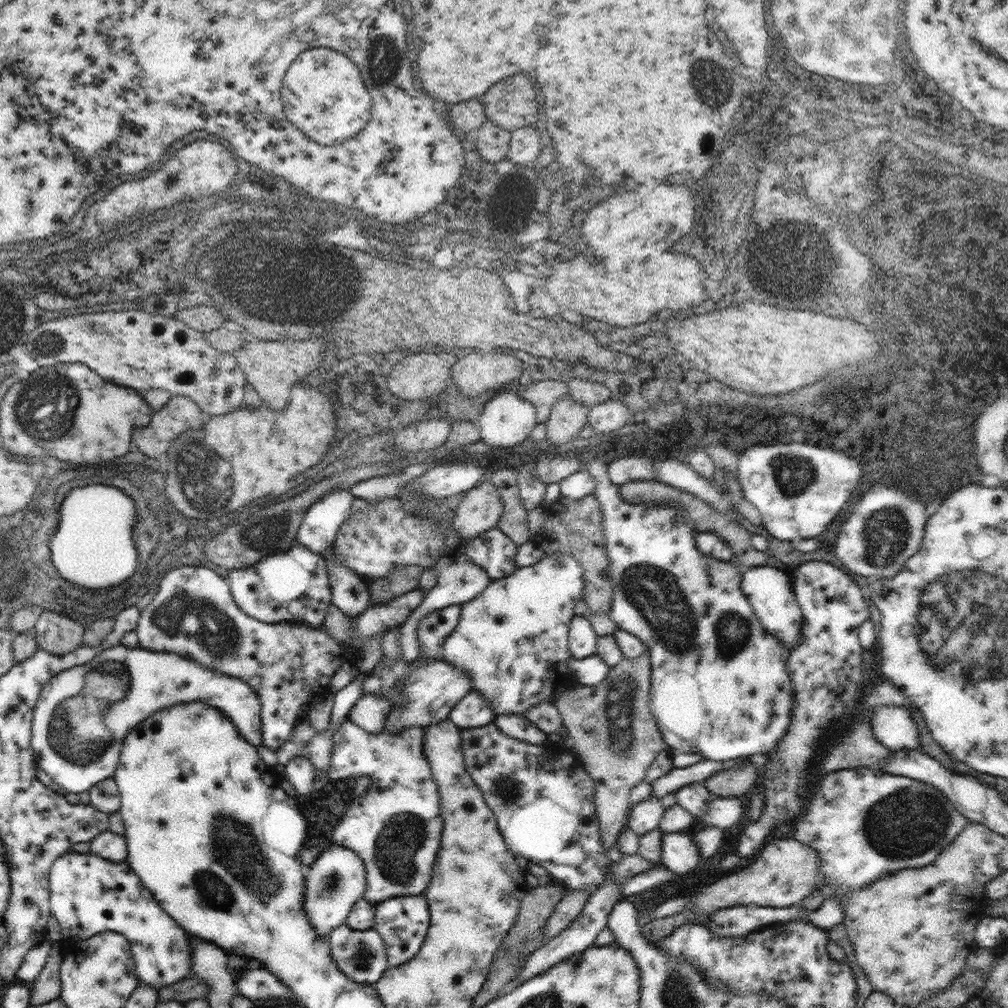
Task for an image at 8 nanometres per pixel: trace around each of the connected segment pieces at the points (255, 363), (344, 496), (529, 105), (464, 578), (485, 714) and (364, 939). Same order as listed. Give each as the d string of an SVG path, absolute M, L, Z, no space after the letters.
M273 340L273 342L247 342L245 346L235 352L237 366L243 370L247 384L255 388L255 392L261 396L263 406L267 406L271 412L283 412L291 398L291 388L303 380L303 376L309 376L307 372L321 366L321 348L319 340L305 340L305 342L293 342L293 340Z
M335 490L311 504L297 530L295 544L309 548L315 554L327 552L339 528L351 516L351 500L349 490Z
M515 74L495 82L481 96L481 104L485 108L487 120L511 134L537 122L539 106L535 96L537 92L533 90L533 84L527 82L523 74Z
M449 530L449 534L447 534L447 540L445 540L445 550L443 550L443 554L439 556L439 560L437 560L437 582L435 582L435 586L431 588L431 590L427 590L425 592L425 598L421 600L421 604L409 614L409 618L403 622L403 624L399 624L397 626L397 630L399 630L399 634L397 634L397 646L399 646L399 654L401 654L401 660L403 662L415 662L417 658L419 658L419 638L417 638L417 628L419 628L419 624L421 624L421 620L427 616L427 614L431 614L431 612L437 612L437 610L441 610L441 608L447 608L447 606L451 606L451 604L465 604L465 602L469 602L469 600L473 600L475 596L479 596L489 584L491 584L491 578L487 576L487 572L481 568L481 566L477 566L477 564L473 564L473 562L467 562L465 560L465 546L467 546L467 542L469 540L463 540L457 532L453 532L453 530Z
M469 692L463 700L459 700L459 704L455 704L455 708L449 714L449 720L461 730L479 728L479 726L493 724L495 714L489 710L487 702L477 692Z
M343 924L339 928L335 928L329 936L329 950L331 950L331 958L335 960L335 966L339 972L343 972L349 980L357 982L357 984L377 984L377 980L383 976L383 972L387 970L387 950L385 950L385 942L379 936L377 930L353 930L351 926Z

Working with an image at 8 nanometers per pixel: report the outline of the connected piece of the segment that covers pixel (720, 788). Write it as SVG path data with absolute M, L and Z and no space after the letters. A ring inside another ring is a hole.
M741 766L729 768L709 776L703 786L717 798L731 798L731 796L749 796L755 788L755 778L759 774L759 766Z

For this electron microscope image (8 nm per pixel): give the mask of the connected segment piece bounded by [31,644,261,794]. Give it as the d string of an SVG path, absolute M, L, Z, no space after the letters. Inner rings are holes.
M119 644L103 650L85 666L59 672L59 676L45 684L33 712L31 752L37 768L45 770L67 792L79 794L115 774L123 740L143 718L165 706L191 702L219 710L247 744L253 748L261 746L259 704L247 684L223 674L213 674L173 652L149 652L139 646L129 650ZM85 686L89 686L93 698L85 696ZM77 696L83 698L79 708L67 710L61 706L65 700L77 702Z

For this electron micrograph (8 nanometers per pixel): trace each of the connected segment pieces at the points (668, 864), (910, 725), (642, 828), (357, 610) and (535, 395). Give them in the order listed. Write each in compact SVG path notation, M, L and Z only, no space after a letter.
M671 832L663 834L661 840L661 864L679 876L687 870L695 870L701 860L699 844L691 832Z
M879 704L871 716L873 738L883 744L885 750L915 750L919 748L917 728L907 708L893 708L891 704Z
M651 794L647 800L641 800L637 804L631 804L627 826L637 836L643 836L647 830L655 830L659 826L659 820L663 816L663 810L665 808L661 806L661 800L655 794Z
M327 562L327 572L331 580L331 604L335 604L347 616L359 618L369 608L367 584L343 564Z
M547 378L547 380L543 380L543 382L533 382L533 384L529 384L525 390L523 390L523 394L521 394L521 398L525 400L525 402L529 402L529 404L533 404L535 406L535 410L537 410L537 414L535 414L535 420L537 420L537 424L545 424L547 420L549 420L549 414L551 414L551 408L553 408L553 404L557 404L561 398L565 398L569 394L569 386L565 384L565 382L561 382L561 380L551 380L551 378Z

